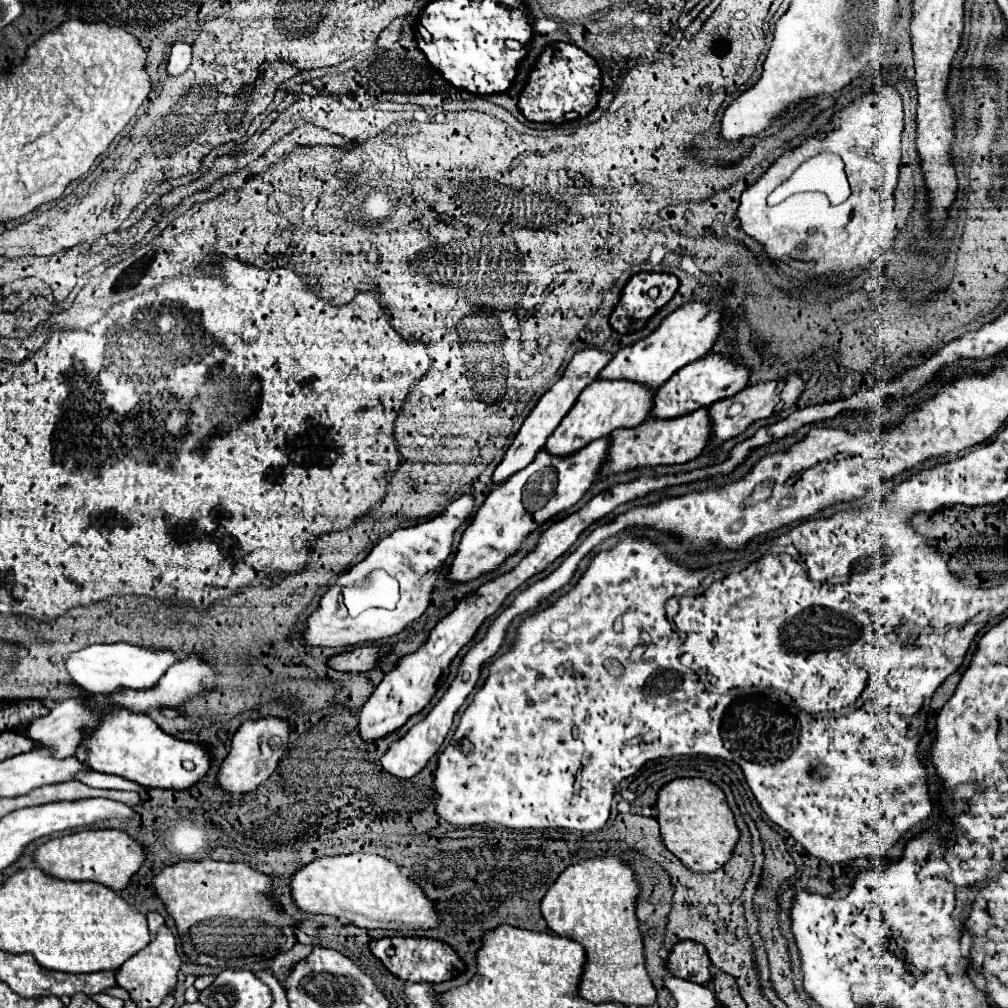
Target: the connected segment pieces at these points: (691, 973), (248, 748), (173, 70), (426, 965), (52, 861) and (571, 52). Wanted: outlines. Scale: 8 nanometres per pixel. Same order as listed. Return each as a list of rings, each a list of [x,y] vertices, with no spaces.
[[[695,941],[677,943],[675,949],[669,953],[669,961],[667,961],[671,973],[699,985],[709,985],[713,981],[711,965],[713,963],[709,959],[707,949]]]
[[[277,717],[243,723],[233,737],[229,755],[223,759],[223,763],[219,767],[215,785],[225,793],[249,793],[249,791],[257,789],[275,771],[279,757],[287,751],[289,729],[291,729],[289,723],[281,721]]]
[[[175,43],[171,47],[169,59],[167,59],[167,73],[169,75],[181,75],[181,73],[185,73],[185,69],[189,67],[189,53],[191,53],[191,45],[187,45],[187,43]]]
[[[385,937],[371,941],[371,951],[375,957],[383,961],[383,965],[397,975],[403,981],[413,981],[413,983],[441,983],[449,981],[457,975],[459,971],[459,955],[445,945],[443,941],[437,939],[417,939],[417,937]]]
[[[85,829],[71,833],[47,841],[35,853],[35,863],[51,877],[69,881],[97,881],[113,891],[123,891],[145,859],[147,849],[119,829]]]
[[[557,43],[557,53],[547,47],[539,57],[535,69],[529,75],[529,81],[521,93],[519,105],[521,113],[535,123],[563,123],[565,115],[575,111],[581,117],[589,115],[599,101],[601,91],[601,69],[593,57],[569,43]]]

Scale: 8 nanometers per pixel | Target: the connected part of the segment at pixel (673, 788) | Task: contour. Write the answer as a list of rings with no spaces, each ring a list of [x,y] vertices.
[[[675,779],[659,791],[657,821],[665,847],[673,851],[689,869],[697,873],[709,873],[721,869],[733,855],[741,837],[733,811],[727,805],[725,793],[709,779]]]

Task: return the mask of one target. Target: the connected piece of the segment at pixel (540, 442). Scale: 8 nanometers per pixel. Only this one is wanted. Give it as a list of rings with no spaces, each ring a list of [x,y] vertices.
[[[591,347],[591,349],[579,349],[579,351],[575,353],[575,357],[573,357],[571,363],[567,365],[563,377],[561,377],[561,379],[559,379],[559,381],[557,381],[557,383],[555,383],[541,399],[539,399],[539,403],[533,407],[533,411],[531,411],[529,417],[525,419],[523,427],[519,429],[519,433],[517,433],[517,437],[513,439],[511,447],[507,449],[503,461],[497,465],[495,473],[493,473],[493,485],[505,483],[513,473],[525,469],[525,467],[533,461],[533,457],[537,455],[537,451],[545,445],[547,437],[555,431],[555,427],[561,423],[561,419],[569,413],[569,409],[571,409],[573,403],[577,401],[579,393],[581,393],[587,385],[591,385],[591,383],[597,379],[599,371],[611,361],[611,357],[613,357],[611,353],[605,353],[605,351],[597,349],[597,347]]]

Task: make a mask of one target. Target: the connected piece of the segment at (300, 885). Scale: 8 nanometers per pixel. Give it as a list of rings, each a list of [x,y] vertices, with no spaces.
[[[371,853],[321,857],[293,875],[291,889],[301,911],[335,915],[365,929],[411,931],[435,929],[441,923],[441,915],[421,887],[405,877],[395,861]]]

